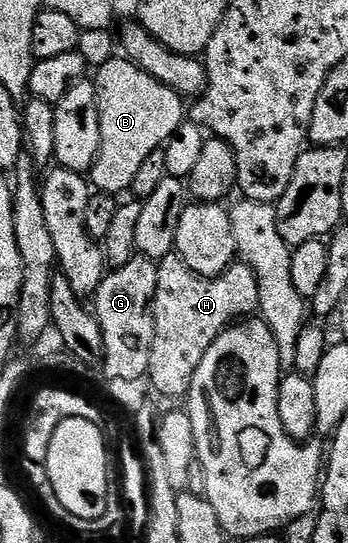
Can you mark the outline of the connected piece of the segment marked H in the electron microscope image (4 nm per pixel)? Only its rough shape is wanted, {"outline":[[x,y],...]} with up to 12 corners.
{"outline":[[158,262],[147,381],[180,398],[223,330],[259,307],[254,268]]}

